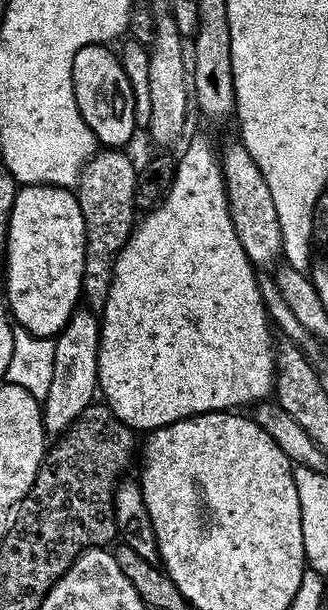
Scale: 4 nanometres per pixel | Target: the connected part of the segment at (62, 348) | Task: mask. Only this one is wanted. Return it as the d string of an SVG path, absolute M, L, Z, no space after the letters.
M79 307L68 319L68 323L53 338L52 383L48 395L41 402L42 422L47 434L61 435L69 429L76 418L87 407L95 404L98 387L98 334L100 317L89 307Z

